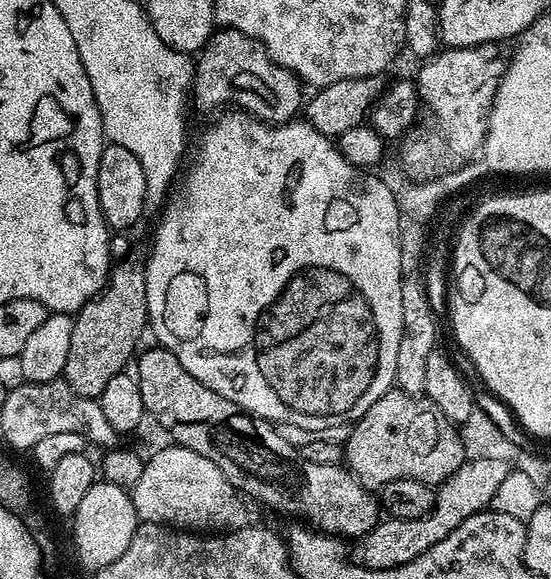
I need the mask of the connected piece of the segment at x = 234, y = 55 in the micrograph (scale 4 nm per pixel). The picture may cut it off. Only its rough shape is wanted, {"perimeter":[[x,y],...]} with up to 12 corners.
{"perimeter":[[214,30],[195,59],[201,111],[288,123],[301,80],[262,43]]}

